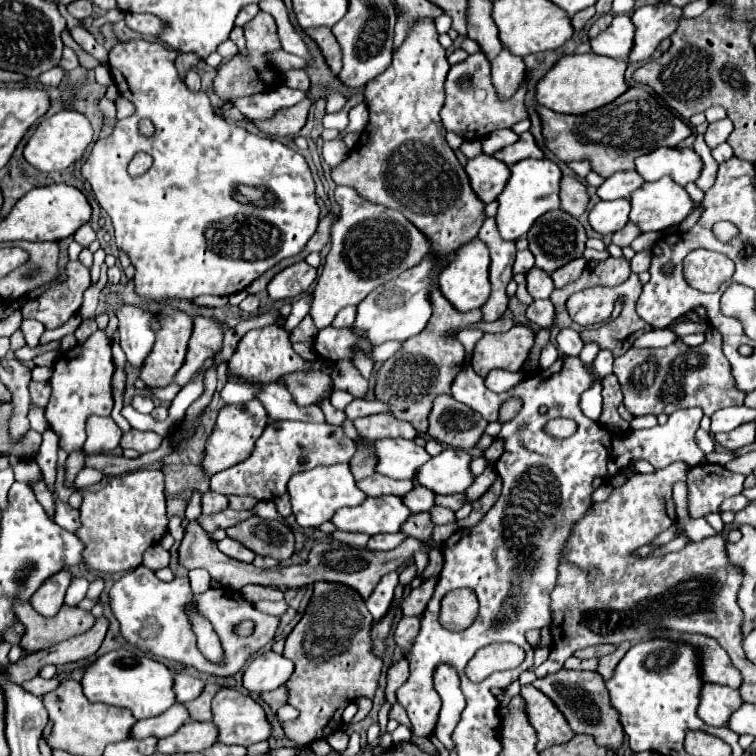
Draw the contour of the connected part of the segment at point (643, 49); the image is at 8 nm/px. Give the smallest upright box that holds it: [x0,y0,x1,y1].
[628,2,682,64]

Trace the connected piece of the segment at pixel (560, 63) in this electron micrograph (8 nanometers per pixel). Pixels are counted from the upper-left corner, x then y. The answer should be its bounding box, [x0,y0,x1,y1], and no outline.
[536,52,626,114]

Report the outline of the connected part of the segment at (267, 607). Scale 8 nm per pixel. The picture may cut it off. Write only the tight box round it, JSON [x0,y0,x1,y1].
[254,600,288,616]

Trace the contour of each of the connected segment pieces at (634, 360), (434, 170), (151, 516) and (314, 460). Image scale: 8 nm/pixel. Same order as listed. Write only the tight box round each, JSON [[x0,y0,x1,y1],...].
[[616,330,744,416],[332,20,484,262],[65,454,166,572],[210,420,356,500]]

